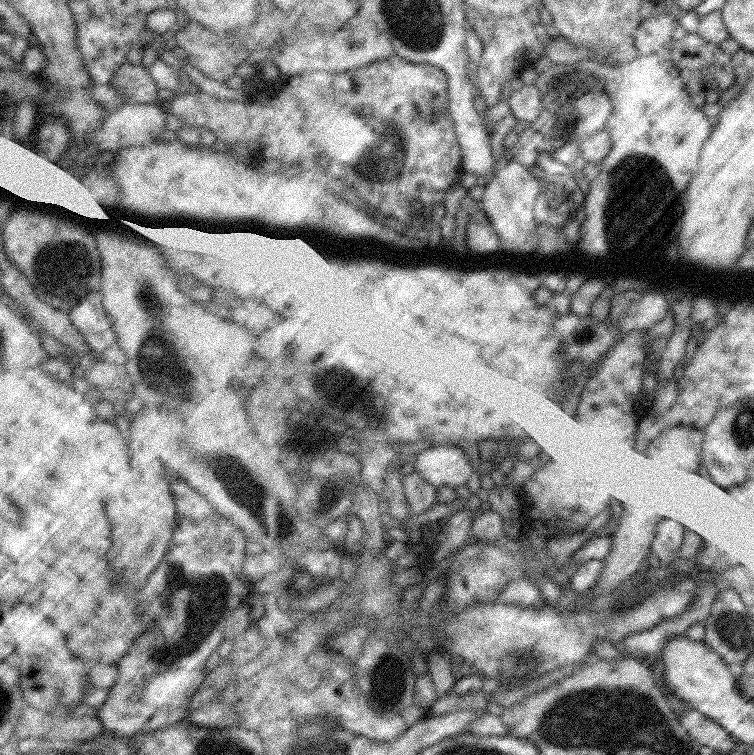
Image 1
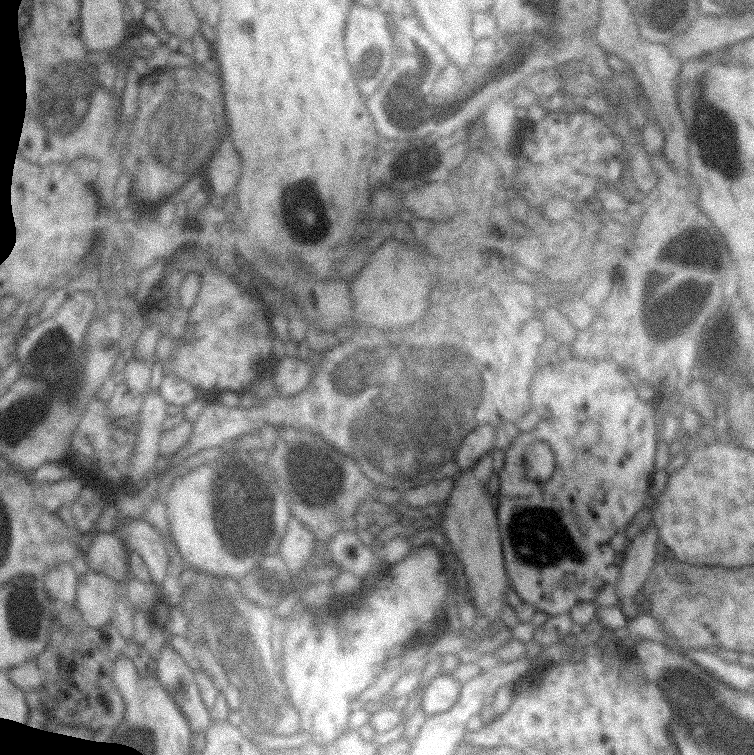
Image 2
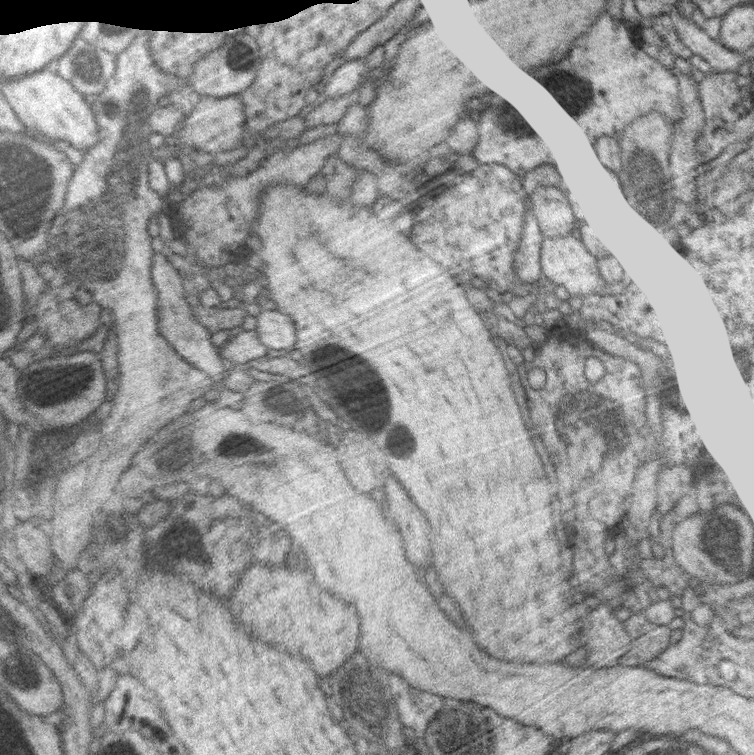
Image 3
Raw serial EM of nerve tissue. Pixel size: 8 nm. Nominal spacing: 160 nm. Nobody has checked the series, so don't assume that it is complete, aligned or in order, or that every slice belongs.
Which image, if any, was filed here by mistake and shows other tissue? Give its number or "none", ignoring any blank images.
none

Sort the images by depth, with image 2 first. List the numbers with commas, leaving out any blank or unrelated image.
2, 1, 3

